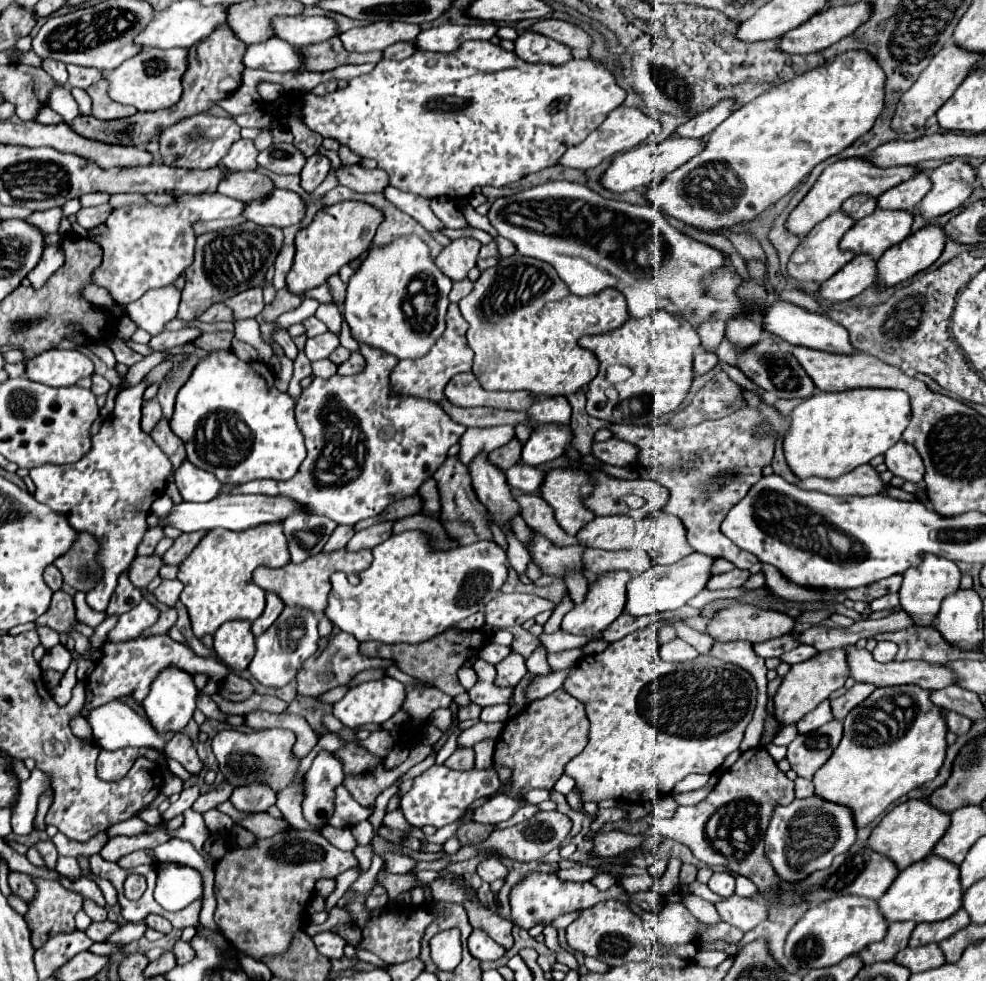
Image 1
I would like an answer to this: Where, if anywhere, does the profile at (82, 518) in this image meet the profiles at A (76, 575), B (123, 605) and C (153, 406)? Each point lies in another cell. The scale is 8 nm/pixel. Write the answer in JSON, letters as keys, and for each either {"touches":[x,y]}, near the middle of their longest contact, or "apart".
{"A":{"touches":[95,556]},"B":{"touches":[116,587]},"C":{"touches":[141,418]}}

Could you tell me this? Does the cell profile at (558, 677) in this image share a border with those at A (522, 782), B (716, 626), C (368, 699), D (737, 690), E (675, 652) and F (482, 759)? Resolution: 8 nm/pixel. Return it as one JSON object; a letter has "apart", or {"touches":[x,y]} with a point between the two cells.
{"A":{"touches":[546,695]},"B":"apart","C":"apart","D":{"touches":[568,675]},"E":"apart","F":"apart"}

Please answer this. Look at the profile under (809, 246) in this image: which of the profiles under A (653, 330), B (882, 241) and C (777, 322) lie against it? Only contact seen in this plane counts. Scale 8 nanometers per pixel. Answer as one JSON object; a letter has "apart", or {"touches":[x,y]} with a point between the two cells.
{"A":"apart","B":{"touches":[840,241]},"C":"apart"}

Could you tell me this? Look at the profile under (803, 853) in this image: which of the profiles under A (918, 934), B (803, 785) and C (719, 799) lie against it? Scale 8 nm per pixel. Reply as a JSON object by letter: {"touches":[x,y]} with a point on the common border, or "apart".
{"A":"apart","B":{"touches":[805,796]},"C":{"touches":[765,834]}}

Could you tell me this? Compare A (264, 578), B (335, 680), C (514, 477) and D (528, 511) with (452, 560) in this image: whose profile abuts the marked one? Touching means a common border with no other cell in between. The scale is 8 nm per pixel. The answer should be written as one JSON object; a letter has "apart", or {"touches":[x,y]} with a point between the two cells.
{"A":{"touches":[348,579]},"B":{"touches":[348,632]},"C":"apart","D":"apart"}

